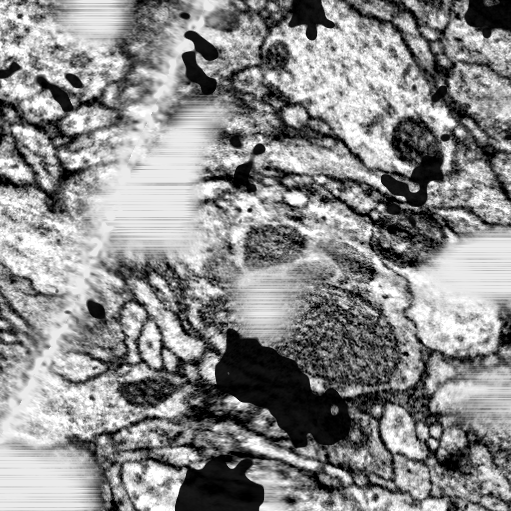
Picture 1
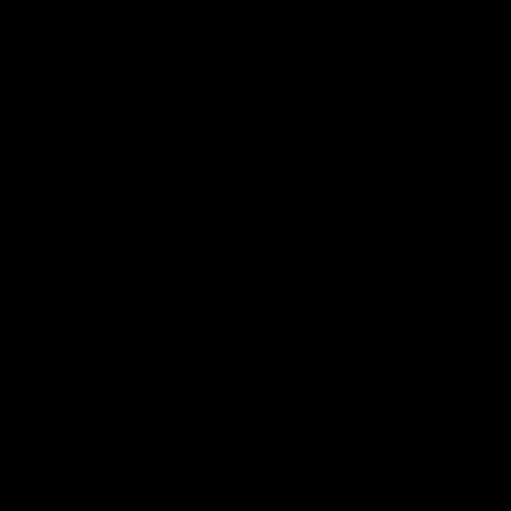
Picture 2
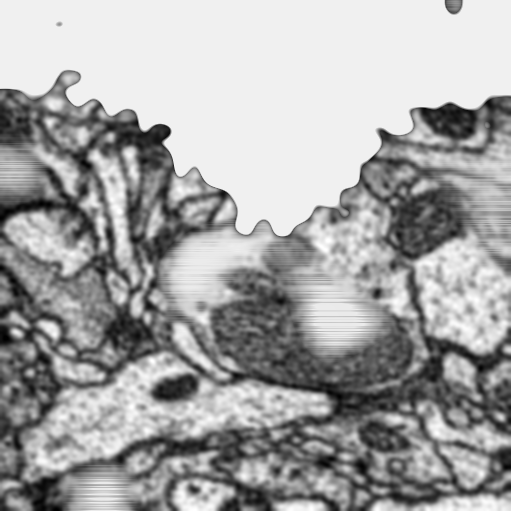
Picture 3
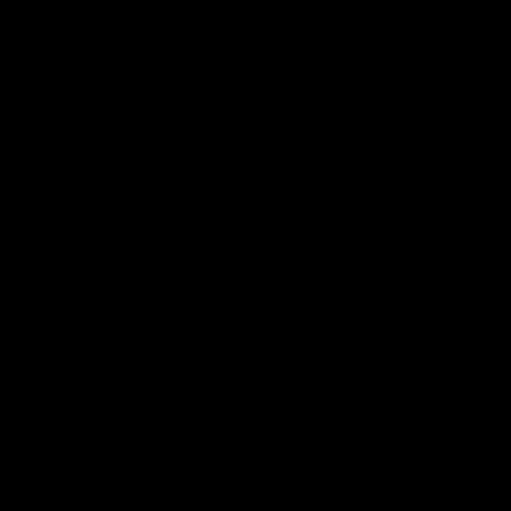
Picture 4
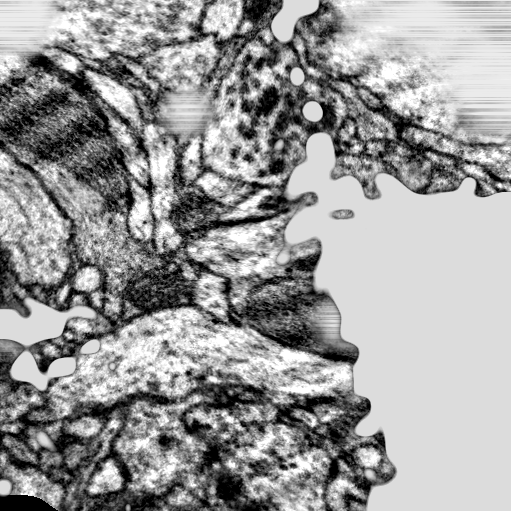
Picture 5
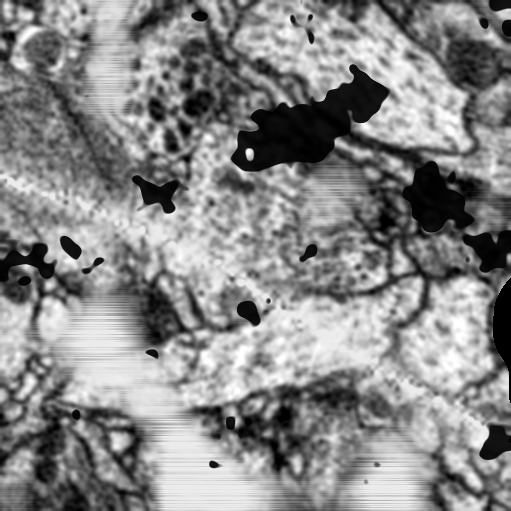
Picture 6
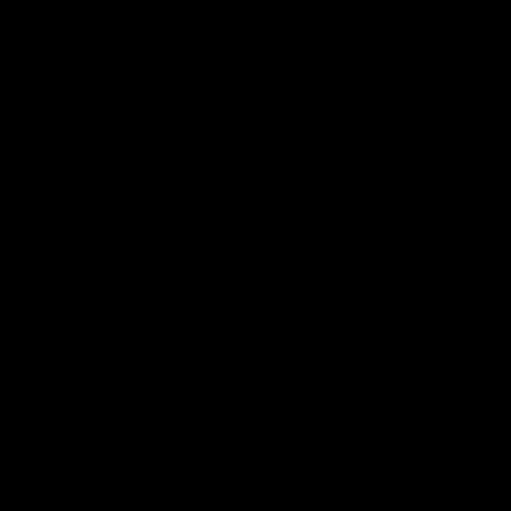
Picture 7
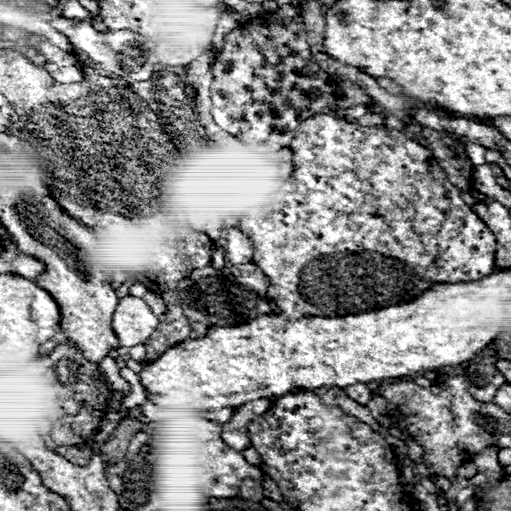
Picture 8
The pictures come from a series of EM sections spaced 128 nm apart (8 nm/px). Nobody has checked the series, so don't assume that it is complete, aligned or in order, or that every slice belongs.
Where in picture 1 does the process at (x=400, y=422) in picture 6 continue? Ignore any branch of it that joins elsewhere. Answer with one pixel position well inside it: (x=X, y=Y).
(x=418, y=480)

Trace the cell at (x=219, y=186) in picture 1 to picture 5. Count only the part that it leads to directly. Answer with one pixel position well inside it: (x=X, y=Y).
(x=269, y=203)

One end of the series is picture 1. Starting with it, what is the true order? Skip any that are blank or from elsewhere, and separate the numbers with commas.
1, 3, 5, 8, 6

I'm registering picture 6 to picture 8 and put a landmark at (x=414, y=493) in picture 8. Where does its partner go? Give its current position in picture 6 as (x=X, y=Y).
(x=290, y=507)

